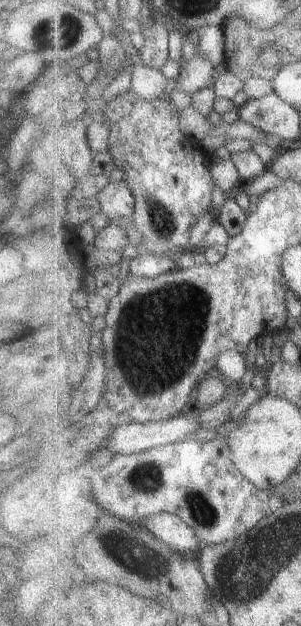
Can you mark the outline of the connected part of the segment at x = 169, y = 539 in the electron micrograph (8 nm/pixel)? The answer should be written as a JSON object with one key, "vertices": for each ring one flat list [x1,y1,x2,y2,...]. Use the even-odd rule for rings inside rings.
{"vertices":[[157,514,157,518,150,518,142,525,186,557,196,557,202,548,194,528,177,514]]}

